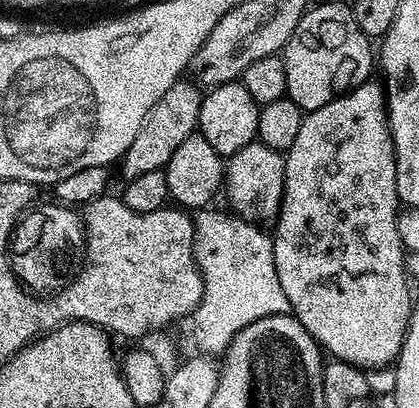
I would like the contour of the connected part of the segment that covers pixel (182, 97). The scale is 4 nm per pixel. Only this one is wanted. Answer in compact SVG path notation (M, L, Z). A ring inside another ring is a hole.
M191 81L174 83L165 93L165 97L161 97L161 101L153 105L153 109L147 115L147 121L141 125L137 137L133 137L133 145L129 145L129 149L123 155L121 168L123 167L124 180L130 181L141 177L143 173L164 170L169 157L177 153L181 141L185 141L185 137L196 134L200 113L200 88Z

